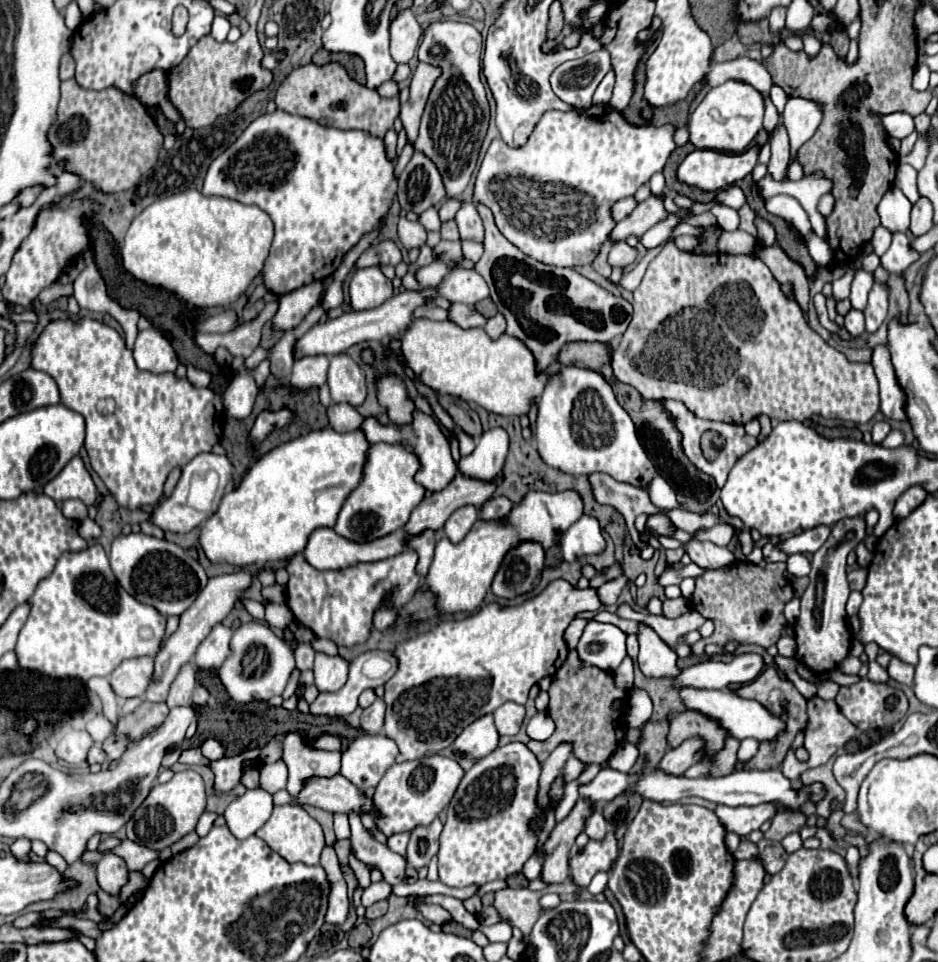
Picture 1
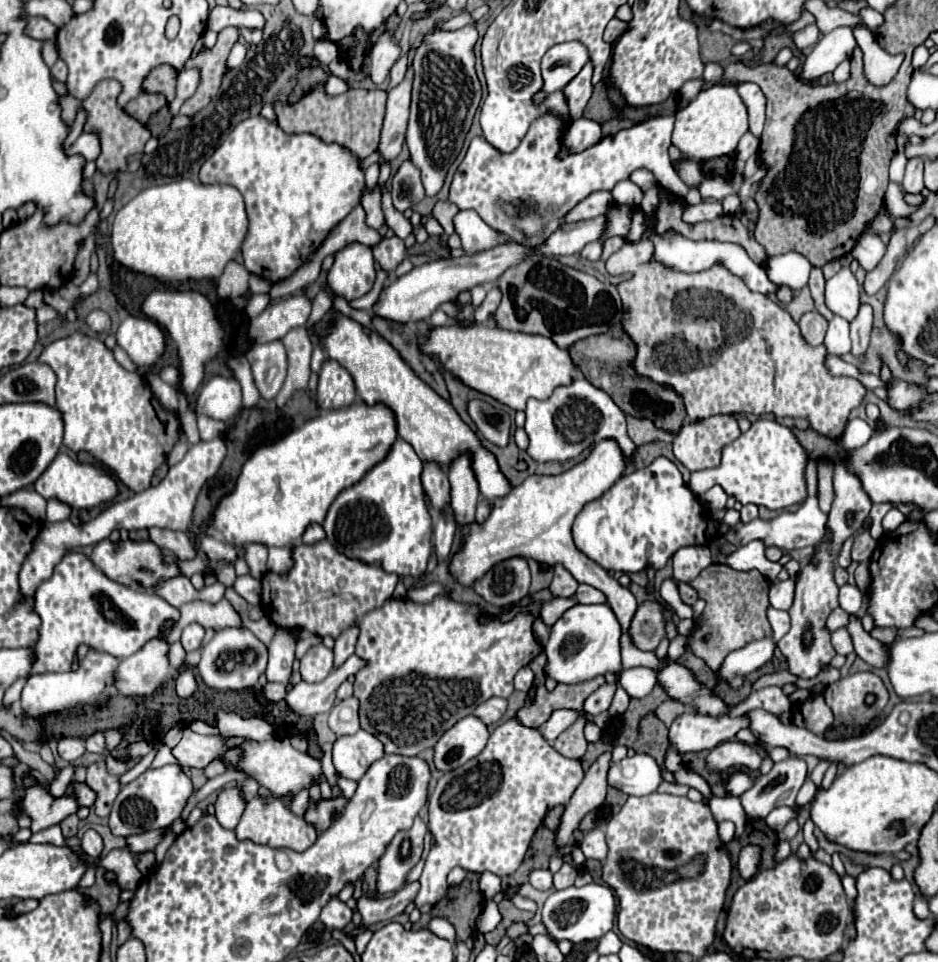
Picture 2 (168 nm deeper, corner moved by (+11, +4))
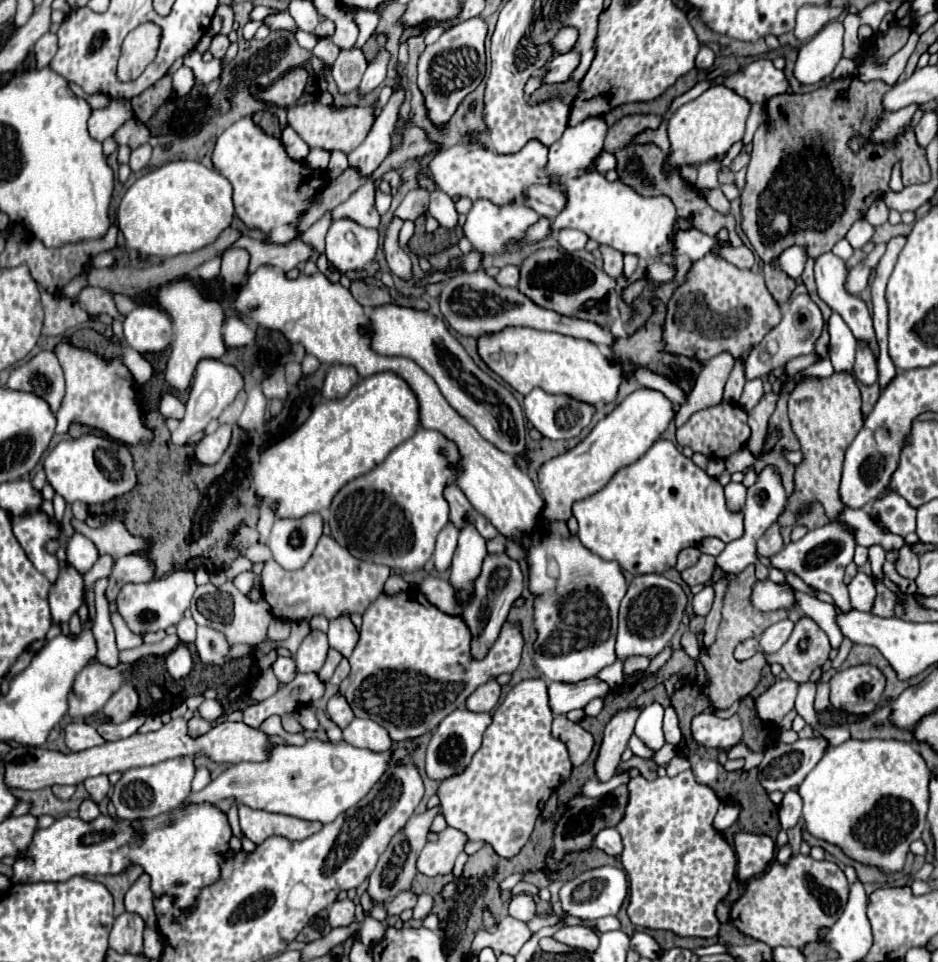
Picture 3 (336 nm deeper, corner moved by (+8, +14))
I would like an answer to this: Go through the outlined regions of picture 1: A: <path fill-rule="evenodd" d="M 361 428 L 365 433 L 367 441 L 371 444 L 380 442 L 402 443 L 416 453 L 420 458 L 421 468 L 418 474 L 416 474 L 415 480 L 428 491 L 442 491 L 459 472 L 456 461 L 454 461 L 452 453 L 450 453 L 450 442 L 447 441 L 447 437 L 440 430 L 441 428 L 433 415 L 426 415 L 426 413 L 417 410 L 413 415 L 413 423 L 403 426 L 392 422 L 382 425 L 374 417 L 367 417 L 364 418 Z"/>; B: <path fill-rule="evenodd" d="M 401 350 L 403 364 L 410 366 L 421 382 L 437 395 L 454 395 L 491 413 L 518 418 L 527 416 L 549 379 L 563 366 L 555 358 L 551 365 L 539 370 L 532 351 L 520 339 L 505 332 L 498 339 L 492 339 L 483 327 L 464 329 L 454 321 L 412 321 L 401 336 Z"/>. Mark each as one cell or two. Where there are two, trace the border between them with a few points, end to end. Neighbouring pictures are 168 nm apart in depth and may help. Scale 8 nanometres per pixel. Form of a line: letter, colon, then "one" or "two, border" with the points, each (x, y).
A: one
B: one

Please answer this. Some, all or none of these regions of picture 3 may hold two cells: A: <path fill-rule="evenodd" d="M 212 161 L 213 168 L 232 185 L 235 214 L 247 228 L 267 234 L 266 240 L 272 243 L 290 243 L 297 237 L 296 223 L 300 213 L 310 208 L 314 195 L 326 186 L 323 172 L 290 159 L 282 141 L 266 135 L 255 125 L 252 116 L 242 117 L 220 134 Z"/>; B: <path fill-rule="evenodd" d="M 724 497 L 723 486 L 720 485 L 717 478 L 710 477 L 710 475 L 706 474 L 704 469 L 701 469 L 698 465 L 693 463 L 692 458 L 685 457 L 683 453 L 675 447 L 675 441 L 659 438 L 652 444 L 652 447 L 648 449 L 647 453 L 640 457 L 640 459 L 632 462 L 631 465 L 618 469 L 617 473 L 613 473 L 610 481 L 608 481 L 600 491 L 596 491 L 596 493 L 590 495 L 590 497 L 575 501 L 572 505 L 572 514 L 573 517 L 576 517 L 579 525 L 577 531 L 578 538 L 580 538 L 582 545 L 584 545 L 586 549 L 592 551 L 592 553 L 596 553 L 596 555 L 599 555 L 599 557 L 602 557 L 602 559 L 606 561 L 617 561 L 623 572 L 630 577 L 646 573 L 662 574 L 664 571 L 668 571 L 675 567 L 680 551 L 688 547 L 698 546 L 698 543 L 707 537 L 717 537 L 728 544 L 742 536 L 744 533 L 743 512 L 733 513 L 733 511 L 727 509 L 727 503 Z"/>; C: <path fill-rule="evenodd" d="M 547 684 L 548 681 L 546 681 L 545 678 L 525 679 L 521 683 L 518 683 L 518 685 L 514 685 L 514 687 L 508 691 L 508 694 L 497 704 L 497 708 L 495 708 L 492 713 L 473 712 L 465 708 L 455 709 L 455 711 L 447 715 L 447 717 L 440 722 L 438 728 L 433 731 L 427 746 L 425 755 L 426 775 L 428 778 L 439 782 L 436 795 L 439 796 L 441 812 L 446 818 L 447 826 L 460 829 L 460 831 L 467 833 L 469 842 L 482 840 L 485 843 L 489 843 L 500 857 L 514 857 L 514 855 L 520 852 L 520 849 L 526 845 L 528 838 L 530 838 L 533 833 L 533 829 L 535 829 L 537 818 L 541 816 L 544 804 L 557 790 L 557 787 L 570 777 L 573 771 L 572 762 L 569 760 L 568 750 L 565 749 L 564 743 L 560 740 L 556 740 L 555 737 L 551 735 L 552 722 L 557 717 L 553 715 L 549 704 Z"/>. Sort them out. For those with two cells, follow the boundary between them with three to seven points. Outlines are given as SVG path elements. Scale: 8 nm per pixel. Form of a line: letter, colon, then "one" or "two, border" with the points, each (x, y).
A: one
B: one
C: two, border (492, 713), (481, 743), (466, 768), (460, 774), (439, 782)

